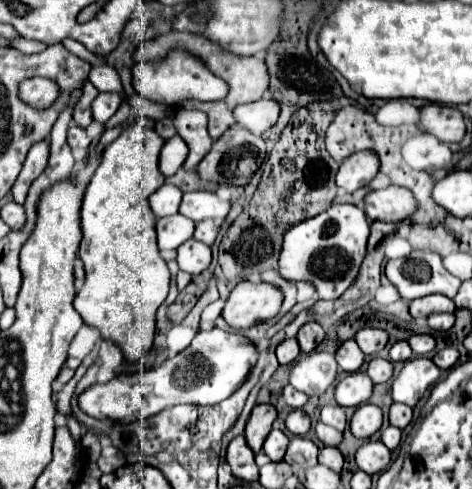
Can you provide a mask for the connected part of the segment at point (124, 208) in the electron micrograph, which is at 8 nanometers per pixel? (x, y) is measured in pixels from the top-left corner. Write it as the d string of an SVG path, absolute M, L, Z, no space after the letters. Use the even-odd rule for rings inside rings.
M138 114L136 120L126 126L120 136L102 152L102 160L86 188L84 204L82 204L82 242L80 242L80 258L84 262L86 280L84 286L76 292L74 308L82 316L86 326L94 326L100 330L104 340L116 344L128 362L140 362L152 350L154 330L156 330L156 310L166 300L170 272L164 258L156 246L156 216L148 206L148 196L164 184L164 174L158 170L158 154L164 146L160 134L144 126L146 116Z

